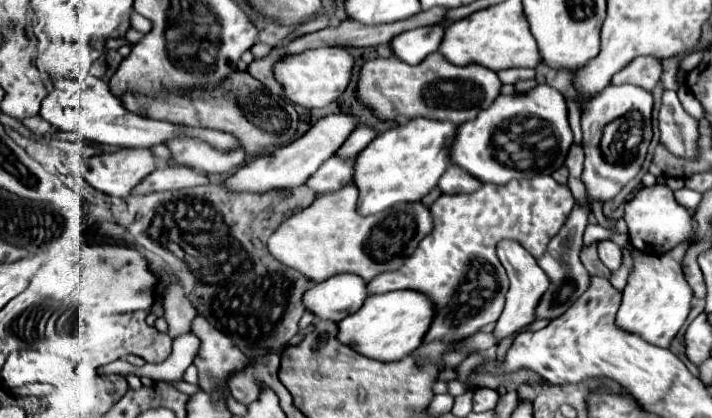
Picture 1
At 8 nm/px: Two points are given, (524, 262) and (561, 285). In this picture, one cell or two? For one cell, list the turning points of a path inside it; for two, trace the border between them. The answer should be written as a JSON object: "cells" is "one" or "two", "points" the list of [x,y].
{"cells":"two","points":[[537,260],[538,265],[549,275],[551,281],[550,288],[546,291],[545,296],[542,297],[541,303],[535,312],[537,319]]}

